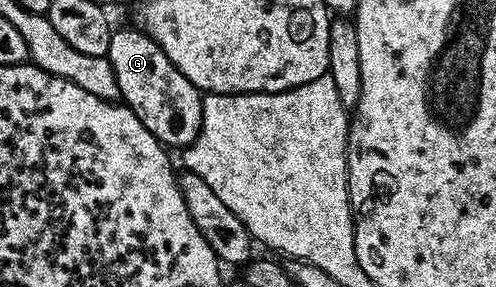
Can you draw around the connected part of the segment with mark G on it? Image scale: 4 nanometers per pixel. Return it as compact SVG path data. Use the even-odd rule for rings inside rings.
M125 27L122 31L114 30L109 42L107 58L111 69L115 69L115 81L120 102L124 106L130 107L135 113L135 117L139 117L139 121L143 121L143 125L147 125L150 133L159 142L164 143L166 148L190 147L195 141L203 121L202 92L198 91L195 85L191 85L191 81L187 81L187 77L183 77L183 73L179 73L179 69L167 57L167 53L163 53L163 49L151 36L146 35L144 30L133 27Z

